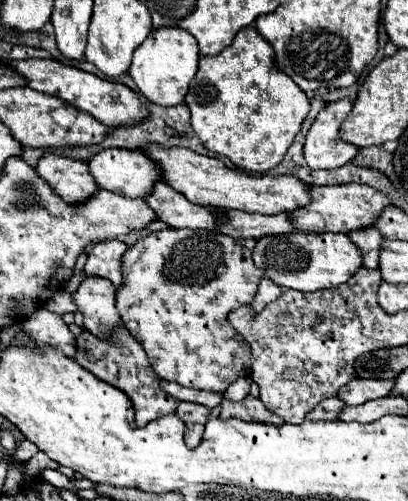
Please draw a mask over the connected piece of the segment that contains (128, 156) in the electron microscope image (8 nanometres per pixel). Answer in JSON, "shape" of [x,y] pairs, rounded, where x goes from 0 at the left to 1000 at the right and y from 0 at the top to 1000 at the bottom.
{"shape":[[[255,297],[225,313],[216,325],[225,353],[245,369],[245,377],[304,389],[304,393],[363,393],[377,381],[382,361],[397,357],[397,337],[348,301],[309,301],[309,297]]]}

